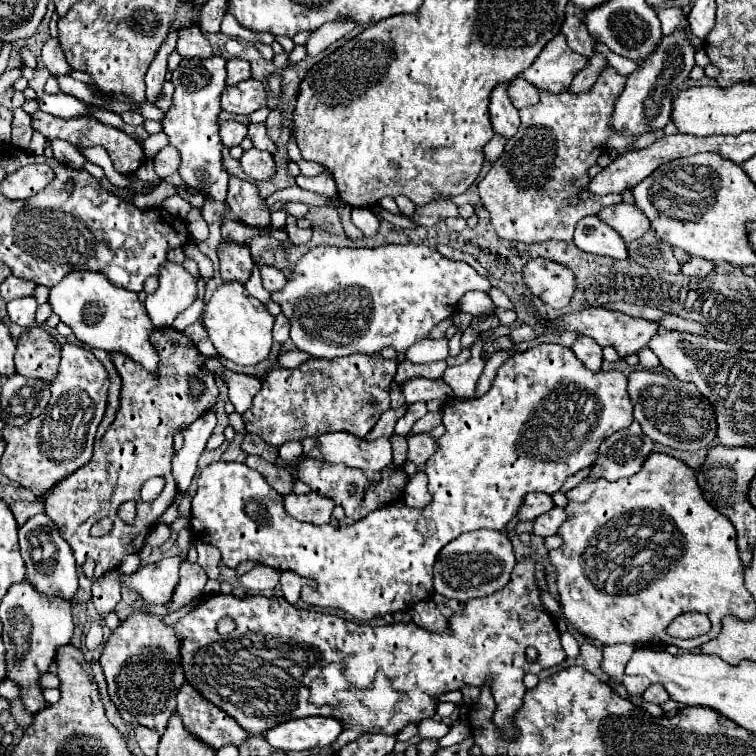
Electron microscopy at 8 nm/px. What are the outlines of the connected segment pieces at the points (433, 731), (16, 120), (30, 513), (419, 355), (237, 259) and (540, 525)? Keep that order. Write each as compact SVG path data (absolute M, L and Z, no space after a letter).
M424 719L418 725L418 737L420 739L440 739L450 731L450 727L446 723L438 723L434 719Z
M13 109L12 119L12 145L28 149L32 137L32 127L30 127L30 115L24 109Z
M38 499L36 503L22 503L22 501L18 501L18 503L10 503L10 511L12 511L18 527L22 527L30 517L34 517L36 513L42 513L42 509L44 509L42 505L44 505L42 499Z
M422 339L406 351L406 359L414 363L430 363L448 357L448 339Z
M222 239L218 247L218 257L220 257L220 277L224 283L226 281L246 283L250 279L254 259L246 243Z
M554 507L550 509L548 513L540 515L534 523L534 535L540 535L540 537L548 537L548 535L554 535L558 531L558 527L562 525L562 521L566 519L566 511L562 507Z

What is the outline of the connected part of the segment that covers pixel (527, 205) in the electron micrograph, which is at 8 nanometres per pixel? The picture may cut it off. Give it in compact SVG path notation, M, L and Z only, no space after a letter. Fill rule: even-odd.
M606 67L598 81L592 85L590 91L586 93L548 93L540 91L540 103L532 107L520 109L520 119L522 125L512 137L512 141L506 143L506 149L502 157L492 165L488 175L478 183L478 191L482 197L482 205L488 209L492 225L496 233L502 239L510 241L522 241L522 243L540 243L548 239L560 239L560 241L570 241L576 223L586 217L586 215L596 215L602 207L620 203L622 197L608 195L608 197L590 197L588 201L580 201L578 205L568 205L568 197L580 189L580 185L588 185L588 169L596 163L596 159L602 155L606 139L612 135L608 129L608 115L612 115L612 105L616 103L616 97L626 87L626 77L616 73L614 67Z

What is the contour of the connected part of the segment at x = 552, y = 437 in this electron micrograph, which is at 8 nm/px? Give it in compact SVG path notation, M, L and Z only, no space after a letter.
M542 343L512 355L498 369L498 375L484 397L470 401L450 399L442 409L446 433L438 439L440 449L426 463L432 501L424 509L386 505L352 525L310 525L296 521L286 513L282 495L270 489L260 473L248 469L244 463L218 461L202 469L198 477L190 519L194 539L218 547L222 563L230 569L236 569L242 561L256 561L278 571L314 577L318 589L302 587L300 599L304 603L342 609L360 621L370 621L386 613L412 609L418 601L428 599L432 595L432 567L436 553L446 543L464 531L506 529L530 491L556 493L566 477L592 467L598 457L598 447L606 437L632 423L626 375L622 371L592 373L590 369L584 369L584 363L572 355L568 347L552 343Z

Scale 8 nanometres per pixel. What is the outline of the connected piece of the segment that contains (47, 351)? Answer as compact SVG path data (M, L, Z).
M32 325L16 341L14 363L20 375L52 383L60 363L58 341L40 325Z

